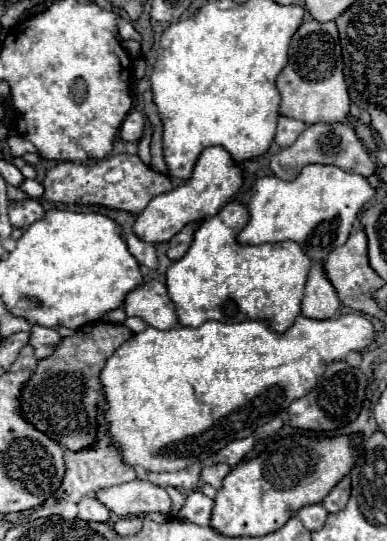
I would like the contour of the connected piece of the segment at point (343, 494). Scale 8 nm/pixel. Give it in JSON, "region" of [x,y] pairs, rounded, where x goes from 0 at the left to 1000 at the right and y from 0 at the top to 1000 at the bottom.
{"region":[[[891,880],[840,921],[835,921],[835,935],[845,939],[845,946],[876,946],[897,935],[907,913],[907,887],[902,880]]]}

